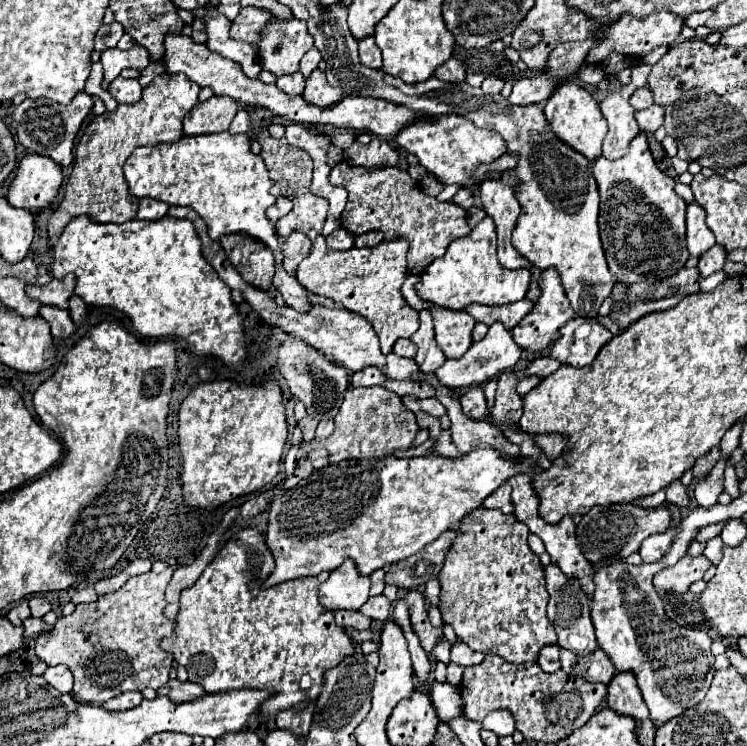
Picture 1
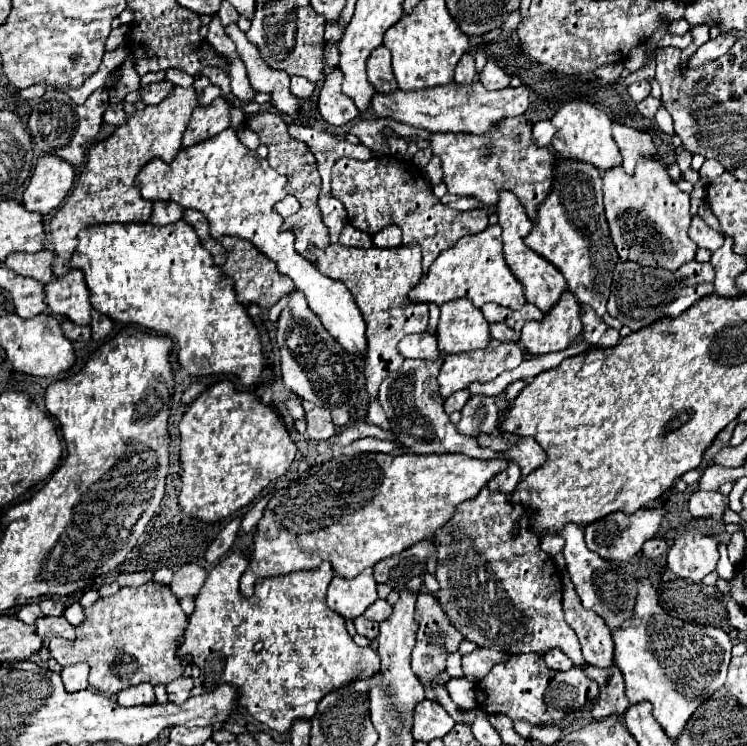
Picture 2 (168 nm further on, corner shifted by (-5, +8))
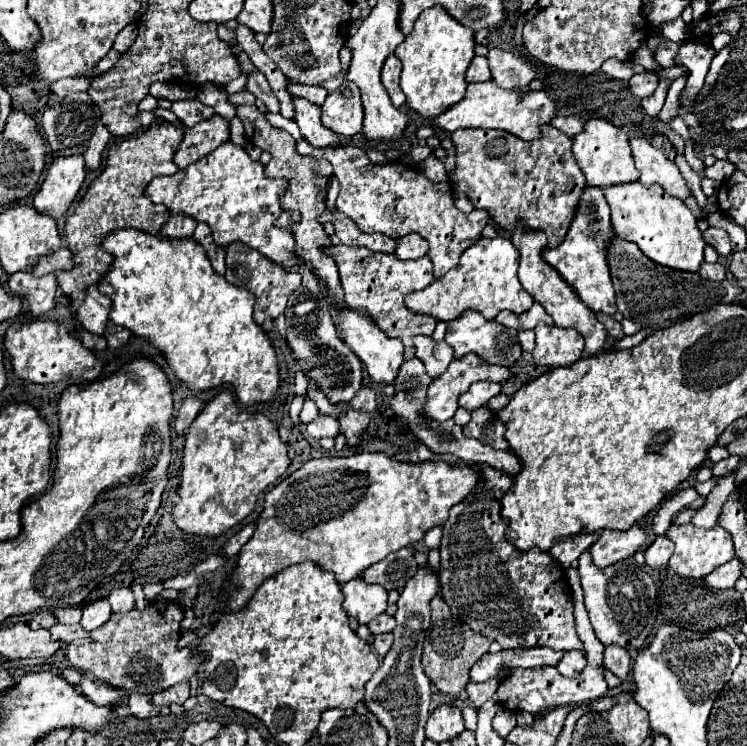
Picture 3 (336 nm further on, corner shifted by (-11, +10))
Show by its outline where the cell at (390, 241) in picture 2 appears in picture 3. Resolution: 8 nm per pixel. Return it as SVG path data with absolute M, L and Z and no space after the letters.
M408 233L396 239L394 255L398 259L420 259L426 255L426 251L428 251L428 243L418 233Z

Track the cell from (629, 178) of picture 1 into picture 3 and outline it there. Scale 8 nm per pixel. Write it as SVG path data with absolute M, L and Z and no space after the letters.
M638 181L610 185L604 189L604 197L610 205L616 237L624 241L634 241L646 257L660 265L680 271L700 269L706 243L700 235L700 229L696 227L696 217L690 213L682 199L672 195L666 197L660 185L642 187Z

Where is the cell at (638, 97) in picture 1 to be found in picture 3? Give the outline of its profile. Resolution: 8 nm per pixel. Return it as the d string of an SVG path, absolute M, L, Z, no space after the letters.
M644 71L644 73L634 75L628 81L628 87L638 97L650 97L656 91L656 87L658 87L658 77L652 71Z

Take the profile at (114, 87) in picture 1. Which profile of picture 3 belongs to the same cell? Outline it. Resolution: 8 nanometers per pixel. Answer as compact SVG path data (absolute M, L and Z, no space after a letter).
M184 99L184 101L172 101L172 113L186 125L192 127L208 117L214 115L212 107L202 105L198 99Z

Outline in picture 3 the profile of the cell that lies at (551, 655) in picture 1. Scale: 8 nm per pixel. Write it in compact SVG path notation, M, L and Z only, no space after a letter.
M566 651L564 657L556 665L556 669L564 677L576 677L584 667L586 667L586 659L584 659L584 655L580 651Z

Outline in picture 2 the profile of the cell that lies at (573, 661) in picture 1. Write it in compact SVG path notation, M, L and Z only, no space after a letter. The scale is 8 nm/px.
M588 665L586 675L590 679L594 679L600 685L600 699L596 701L596 705L592 707L590 715L592 719L604 719L608 715L624 715L626 707L630 707L630 701L626 699L624 693L624 679L622 673L618 671L618 667L608 667L608 669L598 669Z

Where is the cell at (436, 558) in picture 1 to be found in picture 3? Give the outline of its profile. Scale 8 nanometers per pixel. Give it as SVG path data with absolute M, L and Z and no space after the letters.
M404 547L396 553L390 553L384 561L378 561L376 565L368 567L362 577L368 583L378 583L384 589L402 589L408 579L412 579L418 571L418 563L414 559L414 547Z

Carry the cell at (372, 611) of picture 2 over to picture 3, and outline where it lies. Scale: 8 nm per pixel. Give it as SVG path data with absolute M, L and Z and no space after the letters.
M382 613L382 615L378 615L376 619L372 619L370 623L368 623L368 629L376 635L376 633L386 633L386 631L392 631L396 627L396 619L392 617L392 615L388 615L388 613Z

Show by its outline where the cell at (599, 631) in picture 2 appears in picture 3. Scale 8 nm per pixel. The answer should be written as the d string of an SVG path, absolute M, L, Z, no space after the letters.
M606 645L604 647L604 667L610 669L616 677L626 679L630 671L630 655L620 645Z

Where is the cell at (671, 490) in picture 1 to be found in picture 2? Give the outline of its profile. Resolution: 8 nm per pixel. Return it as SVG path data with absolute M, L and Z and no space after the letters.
M696 491L696 493L692 493L688 507L690 507L690 513L694 517L714 519L714 521L722 523L724 511L728 507L728 497L722 495L720 491L710 491L710 493Z

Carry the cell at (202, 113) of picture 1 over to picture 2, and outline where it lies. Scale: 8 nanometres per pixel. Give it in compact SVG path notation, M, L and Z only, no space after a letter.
M218 97L208 107L196 107L184 133L182 147L186 149L218 135L220 131L228 129L228 123L230 123L230 103L226 103L222 97Z

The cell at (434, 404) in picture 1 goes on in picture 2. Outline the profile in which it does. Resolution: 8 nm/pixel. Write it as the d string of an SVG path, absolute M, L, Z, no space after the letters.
M462 389L462 391L458 391L458 393L454 393L454 395L450 395L448 399L446 399L446 403L444 403L444 411L450 415L450 413L454 413L454 411L462 411L462 407L466 405L466 401L472 397L472 393L468 391L468 389Z

